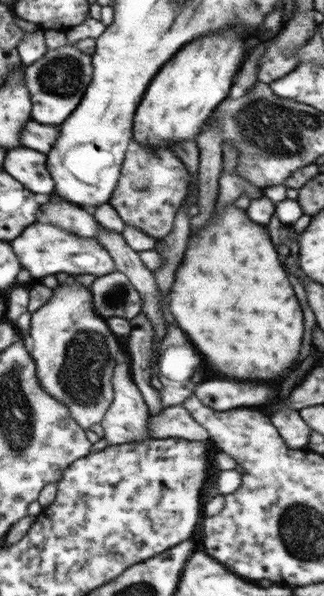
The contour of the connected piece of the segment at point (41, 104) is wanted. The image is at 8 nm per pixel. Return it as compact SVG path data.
M71 44L51 50L45 58L27 67L26 82L34 102L34 120L51 126L65 124L81 107L94 83L94 57Z

